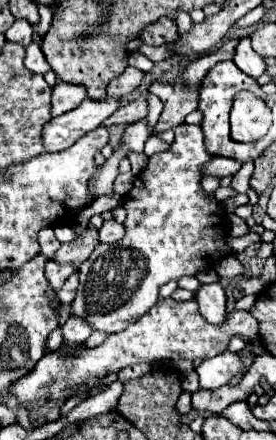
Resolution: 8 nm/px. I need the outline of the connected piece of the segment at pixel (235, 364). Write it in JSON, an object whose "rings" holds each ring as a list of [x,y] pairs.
{"rings":[[[223,352],[219,356],[207,358],[201,362],[197,368],[199,374],[199,384],[205,390],[215,390],[223,384],[229,384],[229,380],[237,374],[245,374],[245,364],[239,354],[233,352]]]}

